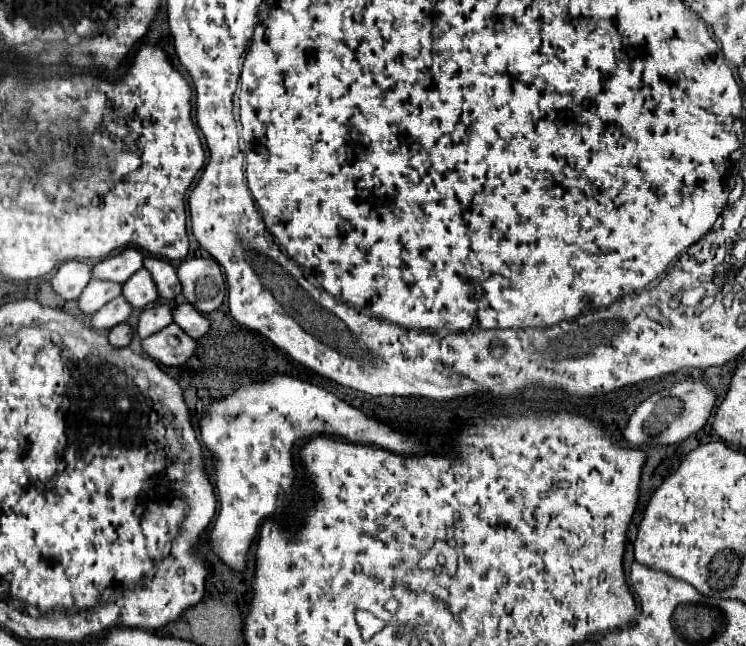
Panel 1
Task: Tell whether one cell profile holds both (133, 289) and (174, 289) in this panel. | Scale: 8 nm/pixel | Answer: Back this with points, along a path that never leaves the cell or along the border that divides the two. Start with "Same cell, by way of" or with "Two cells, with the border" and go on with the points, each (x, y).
Two cells, with the border (144, 267), (152, 274), (161, 301)

